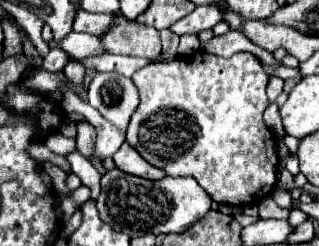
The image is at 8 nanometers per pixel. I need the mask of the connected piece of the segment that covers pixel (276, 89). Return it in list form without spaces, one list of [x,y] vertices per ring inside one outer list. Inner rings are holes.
[[[271,76],[270,78],[276,78],[276,79],[270,79],[269,83],[267,85],[267,88],[266,88],[266,93],[267,93],[267,96],[269,98],[269,101],[273,102],[273,101],[276,101],[279,94],[281,94],[283,92],[285,81],[282,79],[277,79],[278,77],[276,77],[276,76]]]

